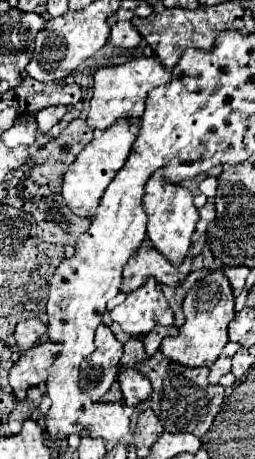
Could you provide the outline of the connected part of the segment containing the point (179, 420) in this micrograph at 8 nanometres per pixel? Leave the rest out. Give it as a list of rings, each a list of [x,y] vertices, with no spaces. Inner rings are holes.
[[[130,338],[124,344],[124,354],[122,354],[120,362],[122,362],[122,366],[130,366],[130,368],[142,372],[152,382],[150,400],[146,400],[146,402],[142,402],[142,406],[138,406],[140,412],[144,412],[150,406],[156,412],[156,416],[160,418],[166,432],[190,432],[196,438],[202,438],[208,432],[208,428],[212,426],[212,422],[224,402],[224,388],[212,386],[208,382],[208,374],[210,374],[208,368],[186,368],[182,364],[166,360],[160,352],[156,352],[152,358],[148,358],[144,352],[144,344],[138,338]]]

